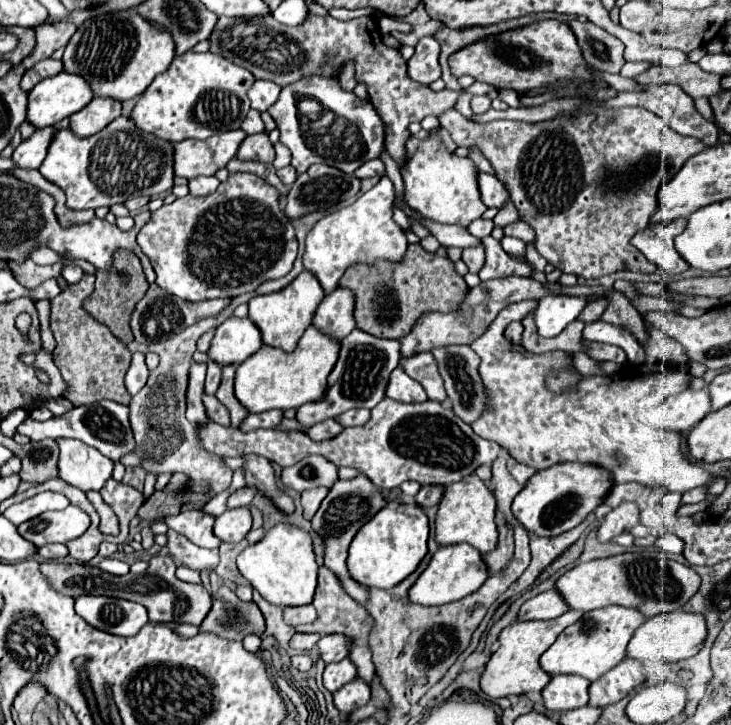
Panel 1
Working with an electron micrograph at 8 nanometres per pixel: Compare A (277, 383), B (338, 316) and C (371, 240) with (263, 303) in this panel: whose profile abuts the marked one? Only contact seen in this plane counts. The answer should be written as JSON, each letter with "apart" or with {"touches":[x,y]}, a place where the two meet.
{"A":{"touches":[294,347]},"B":{"touches":[316,308]},"C":{"touches":[317,279]}}

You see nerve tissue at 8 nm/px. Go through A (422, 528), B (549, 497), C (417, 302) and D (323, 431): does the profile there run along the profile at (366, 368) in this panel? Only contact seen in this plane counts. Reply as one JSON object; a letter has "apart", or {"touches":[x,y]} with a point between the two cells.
{"A":"apart","B":"apart","C":{"touches":[376,336]},"D":{"touches":[319,422]}}

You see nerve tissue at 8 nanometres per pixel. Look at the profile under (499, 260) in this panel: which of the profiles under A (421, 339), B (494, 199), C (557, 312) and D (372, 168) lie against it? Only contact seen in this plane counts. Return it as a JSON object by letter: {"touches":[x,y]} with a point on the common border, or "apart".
{"A":{"touches":[506,277]},"B":"apart","C":"apart","D":"apart"}

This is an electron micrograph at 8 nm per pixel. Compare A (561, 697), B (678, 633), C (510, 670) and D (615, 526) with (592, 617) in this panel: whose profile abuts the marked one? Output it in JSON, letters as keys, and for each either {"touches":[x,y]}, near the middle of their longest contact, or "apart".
{"A":{"touches":[574,674]},"B":{"touches":[630,638]},"C":{"touches":[552,643]},"D":"apart"}

